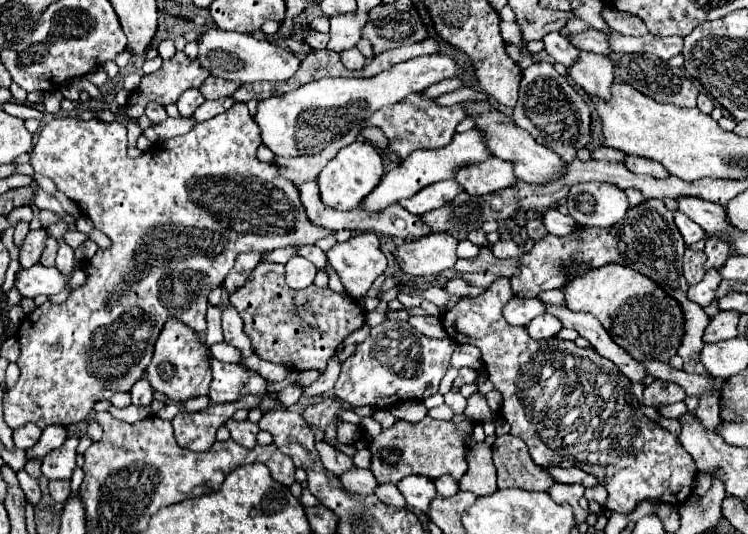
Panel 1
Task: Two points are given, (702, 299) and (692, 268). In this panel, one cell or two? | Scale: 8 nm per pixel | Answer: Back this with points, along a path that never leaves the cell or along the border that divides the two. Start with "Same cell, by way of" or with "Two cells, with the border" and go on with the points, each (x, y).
Two cells, with the border (690, 287), (695, 286), (695, 284), (701, 282), (701, 280), (703, 280), (703, 278), (705, 277), (706, 271)

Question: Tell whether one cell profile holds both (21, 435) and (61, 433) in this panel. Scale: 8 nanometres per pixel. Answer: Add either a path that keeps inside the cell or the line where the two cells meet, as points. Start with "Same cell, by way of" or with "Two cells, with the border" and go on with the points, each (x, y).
Two cells, with the border (26, 451), (30, 450), (31, 448), (33, 448), (33, 446), (37, 445), (37, 442), (39, 442), (39, 440), (42, 438), (43, 429)

